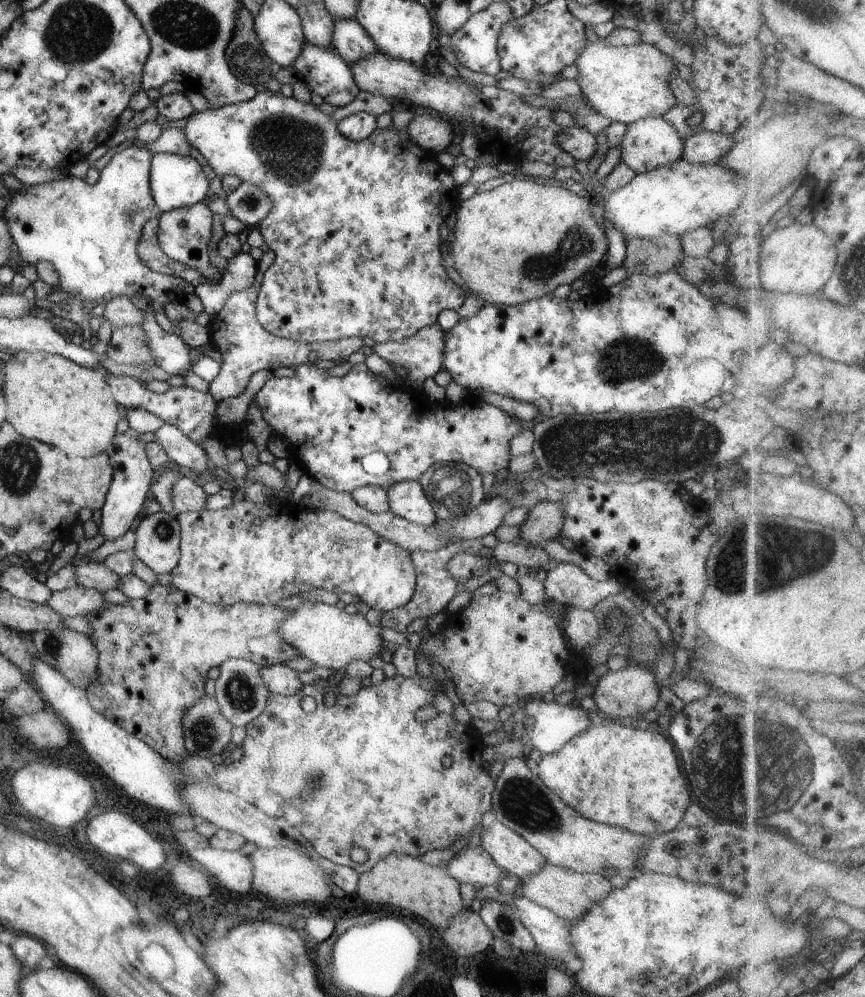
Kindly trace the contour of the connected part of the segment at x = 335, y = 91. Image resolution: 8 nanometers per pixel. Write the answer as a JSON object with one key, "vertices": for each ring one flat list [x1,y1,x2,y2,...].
{"vertices":[[306,42,291,67,297,72,298,79,305,82,312,93,319,94,324,102,334,106,343,107,349,104,360,91,354,82,349,64,344,62,332,48]]}

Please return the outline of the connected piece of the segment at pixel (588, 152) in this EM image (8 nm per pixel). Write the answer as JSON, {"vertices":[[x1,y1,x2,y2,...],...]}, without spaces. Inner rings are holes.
{"vertices":[[562,127,557,132,557,141,575,161,588,162,596,152,596,137,583,127]]}

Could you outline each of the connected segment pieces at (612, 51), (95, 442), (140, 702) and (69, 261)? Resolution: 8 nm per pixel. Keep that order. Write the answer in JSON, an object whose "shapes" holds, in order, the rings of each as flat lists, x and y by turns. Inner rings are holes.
{"shapes":[[[590,42,575,65,578,66,580,73,576,81,582,89,582,95,590,101,595,112,610,120,627,125,644,117,663,117,677,103,669,85,671,78,678,74,674,59,653,45,638,43,632,46,613,47]],[[42,351,11,355,8,362,3,362,3,393,7,402,6,421,16,432,59,448,69,457,108,454,121,414,104,375,63,356]],[[154,585,149,588,148,594,141,599,131,599,127,605,113,605,111,603,105,603,104,608,95,613,94,615,87,615,86,618,92,627,92,635,90,638,94,643,94,646,99,650,98,670,99,674,97,678,93,680,93,683,87,688,87,697,90,704,105,717,108,717,112,722,117,724,123,724,124,729,130,734,133,734,136,738,145,742,150,748,153,748,158,754,161,754,167,761,177,763,184,757,187,757,189,752,186,750,184,731,183,731,183,716,185,710,196,704,197,700,200,700,201,696,206,694,205,684,208,679,208,670,213,666,220,666,222,663,230,659,246,659,252,661,262,667,269,667,270,665,282,665,287,660,298,658,301,654,294,648,288,641,281,639,278,627,281,621,287,619,291,615,290,609,284,609,278,607,278,605,265,605,256,603,234,603,230,606,213,605,203,600,200,600,197,596,189,595,177,589,174,585]],[[134,146,122,150,122,152,116,153,109,161,104,168,100,171,98,180,96,184,89,185,84,179,79,179,76,177,72,177,70,175,67,176,67,179,58,179,53,181,48,181,45,183,39,183,35,185,23,185,19,189,18,192,12,192,11,199,9,203,6,205,6,208,3,210,3,218,7,223,7,231,8,234,12,237,13,246,17,248,18,254,20,255,23,264,32,264,35,265,40,261,48,261,50,264,53,264,53,267,59,272,60,282,57,290,63,290,68,292,70,296,77,296,76,300,68,300,68,302,60,302,52,304,52,312,58,319,68,318,68,320,72,320,74,322,78,322,77,324,88,324,88,314,90,314,90,308,84,308,84,306,88,306,88,302,90,300,95,300,96,306,99,303,104,303,105,306,109,302,111,298,114,296,126,296,126,298,131,298,133,296,140,296,140,298,144,298,145,307,150,306,151,308,154,306,157,309,163,308,164,305,169,302,184,302,186,296,188,294,192,294,195,292,195,286,192,283,186,282,183,278,174,276,174,275,165,275,162,273,154,272,150,270,141,260,137,253,137,244,141,237,142,227,147,220,151,218,156,218,156,205,152,198,151,188,149,185,149,174,151,171,151,158,153,157,153,152,148,150,146,147]]]}

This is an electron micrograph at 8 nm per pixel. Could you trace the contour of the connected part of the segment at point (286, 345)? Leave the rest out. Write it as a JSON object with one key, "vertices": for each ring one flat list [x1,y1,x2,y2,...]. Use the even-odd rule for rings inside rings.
{"vertices":[[266,250,257,262,257,273,252,286,247,289,231,292,225,298,224,308,217,312,208,324,212,348,221,352,223,364,218,376,209,382,209,393,216,402,234,398,243,393,244,386,255,372,275,371,278,368,313,364,319,358,332,360,347,360,351,354,361,350,363,339,360,337,344,337,335,341,321,343,305,343,276,336,268,332,255,317,257,294,265,270,272,264,275,256,272,251]]}

